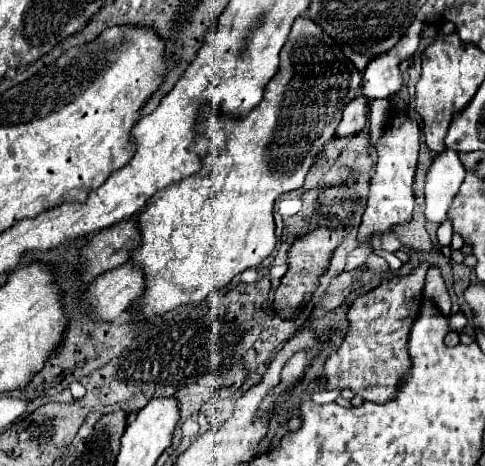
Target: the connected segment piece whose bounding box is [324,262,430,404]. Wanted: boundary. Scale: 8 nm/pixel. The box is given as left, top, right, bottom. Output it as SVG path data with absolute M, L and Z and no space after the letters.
M422 262L408 276L382 280L380 286L360 294L350 304L346 336L324 364L326 390L350 388L356 396L376 404L394 400L402 386L400 380L406 378L412 368L408 356L408 336L422 308L422 288L428 268L430 264Z

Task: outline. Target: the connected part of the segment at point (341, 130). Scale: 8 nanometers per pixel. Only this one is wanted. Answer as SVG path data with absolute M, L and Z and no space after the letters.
M358 96L350 104L346 104L342 120L336 128L336 138L346 138L358 134L366 126L366 114L368 114L368 102L364 96Z

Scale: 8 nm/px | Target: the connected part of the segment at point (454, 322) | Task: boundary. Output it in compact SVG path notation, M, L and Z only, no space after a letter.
M458 312L458 314L452 314L450 318L448 318L448 330L450 332L462 332L462 328L468 324L468 318L462 314L462 312Z

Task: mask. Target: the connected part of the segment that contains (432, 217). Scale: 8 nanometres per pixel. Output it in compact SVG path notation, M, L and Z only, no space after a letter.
M446 148L444 152L438 152L432 158L432 164L426 172L426 186L424 186L426 220L436 222L436 224L442 224L446 220L448 208L464 176L466 176L466 170L456 150Z

